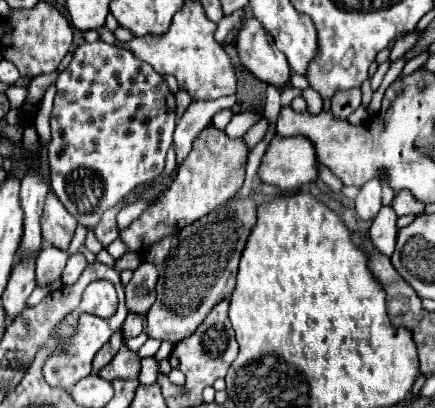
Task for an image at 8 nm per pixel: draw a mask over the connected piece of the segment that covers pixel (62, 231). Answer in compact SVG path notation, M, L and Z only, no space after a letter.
M48 192L44 214L42 214L42 238L46 244L52 244L60 250L66 250L76 230L76 220L72 214L56 200L54 192Z

